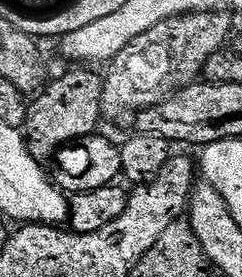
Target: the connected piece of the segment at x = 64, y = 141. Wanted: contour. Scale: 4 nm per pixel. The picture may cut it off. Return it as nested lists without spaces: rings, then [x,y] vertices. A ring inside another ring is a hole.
[[[71,68],[73,70],[53,79],[30,102],[23,132],[28,150],[37,162],[52,161],[62,147],[72,145],[82,138],[96,133],[96,126],[104,107],[104,79],[91,68]]]

